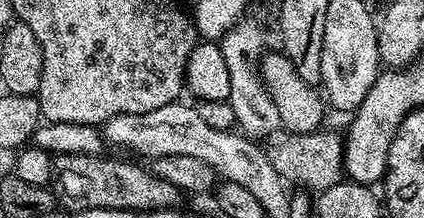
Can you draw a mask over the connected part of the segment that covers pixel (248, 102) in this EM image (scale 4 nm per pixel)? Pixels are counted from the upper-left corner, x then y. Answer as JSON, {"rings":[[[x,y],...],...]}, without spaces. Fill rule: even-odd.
{"rings":[[[243,18],[220,37],[224,62],[228,65],[228,101],[235,114],[237,131],[255,142],[265,141],[283,131],[280,113],[272,100],[272,92],[266,88],[259,72],[259,63],[266,47],[266,36],[262,28],[251,18]]]}

